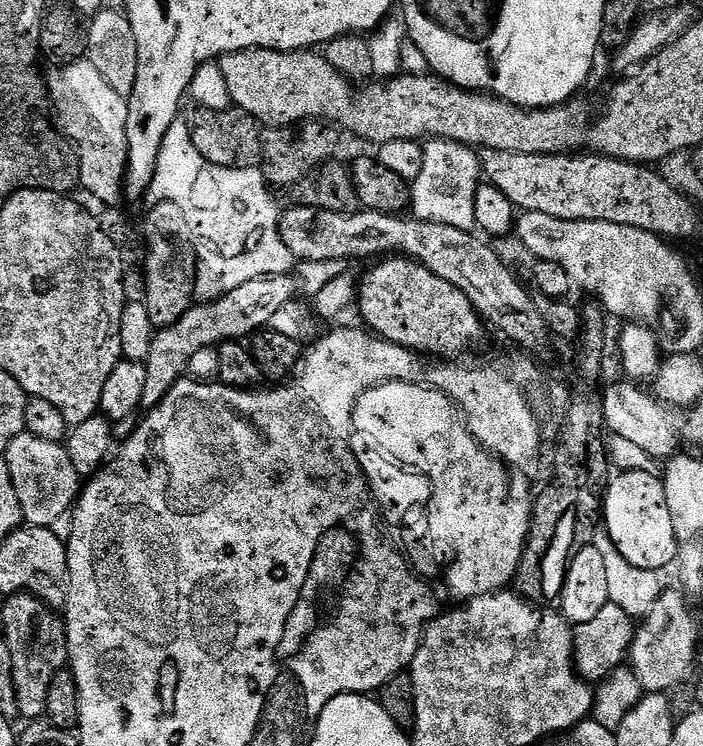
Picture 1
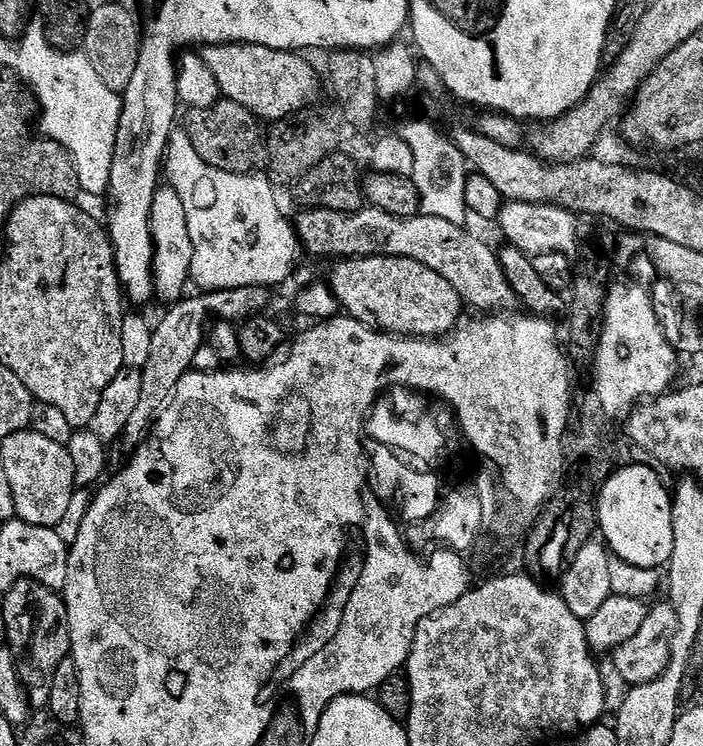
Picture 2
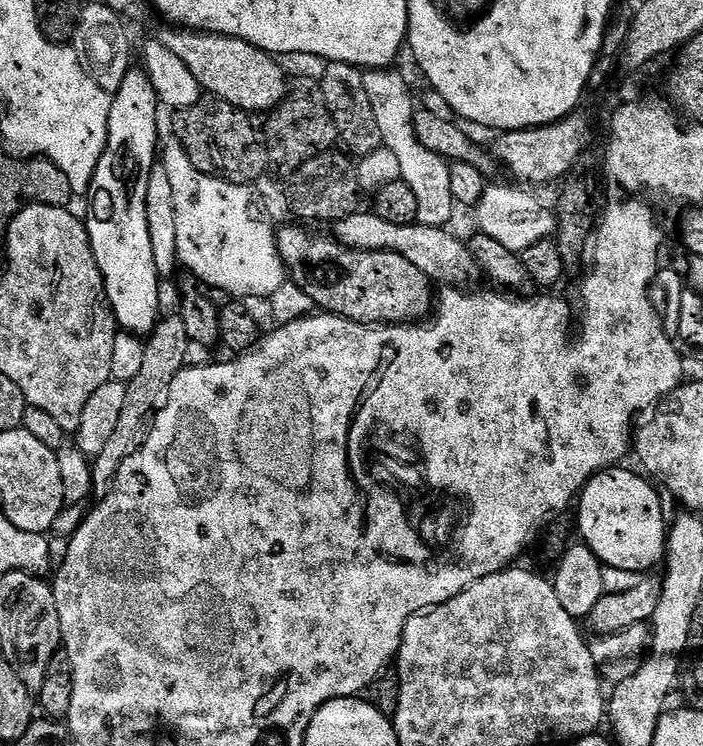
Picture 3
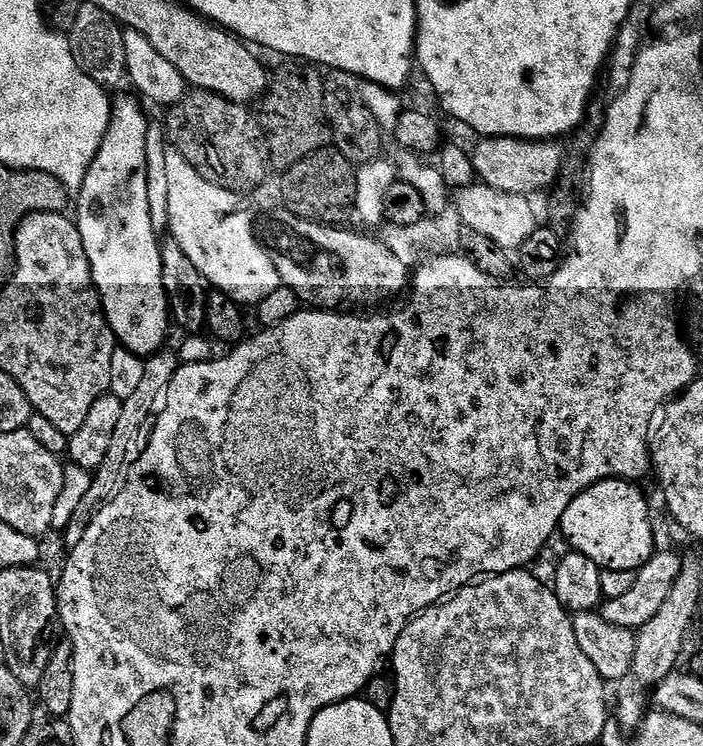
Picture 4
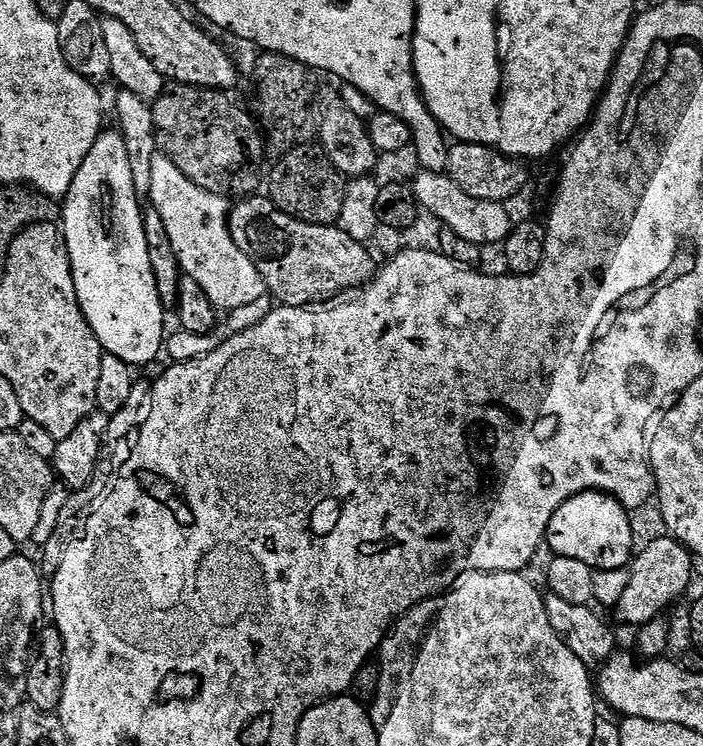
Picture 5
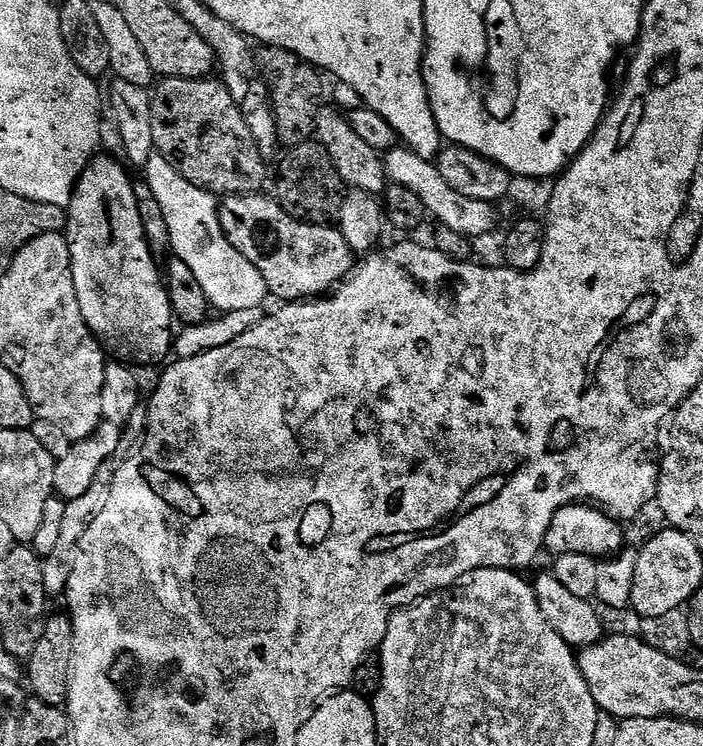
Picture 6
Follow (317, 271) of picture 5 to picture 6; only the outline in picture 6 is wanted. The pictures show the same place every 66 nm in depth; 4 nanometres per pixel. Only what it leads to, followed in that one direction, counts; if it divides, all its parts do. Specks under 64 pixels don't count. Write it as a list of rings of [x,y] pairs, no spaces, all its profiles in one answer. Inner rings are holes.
[[[271,195],[223,197],[220,225],[228,241],[262,274],[269,293],[280,302],[303,302],[331,293],[348,279],[354,267],[354,251],[339,227],[296,220]]]

